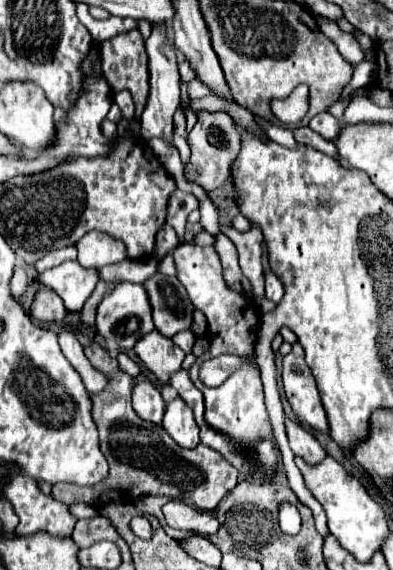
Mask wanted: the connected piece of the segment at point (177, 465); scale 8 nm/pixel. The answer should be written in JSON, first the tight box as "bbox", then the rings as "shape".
{"bbox":[52,343,238,511],"shape":[[[90,343],[84,347],[86,357],[92,365],[100,367],[100,371],[108,371],[112,383],[100,393],[92,397],[92,417],[100,431],[100,449],[108,459],[110,473],[104,483],[96,487],[78,487],[70,483],[56,483],[52,487],[52,497],[62,503],[86,503],[86,505],[106,505],[110,501],[136,501],[146,495],[166,495],[172,499],[182,499],[202,511],[212,511],[220,499],[238,483],[238,471],[214,449],[206,445],[198,445],[194,449],[178,447],[164,427],[140,421],[130,407],[132,395],[132,377],[124,375],[116,367],[116,359],[108,355],[104,347],[98,343]]]}

